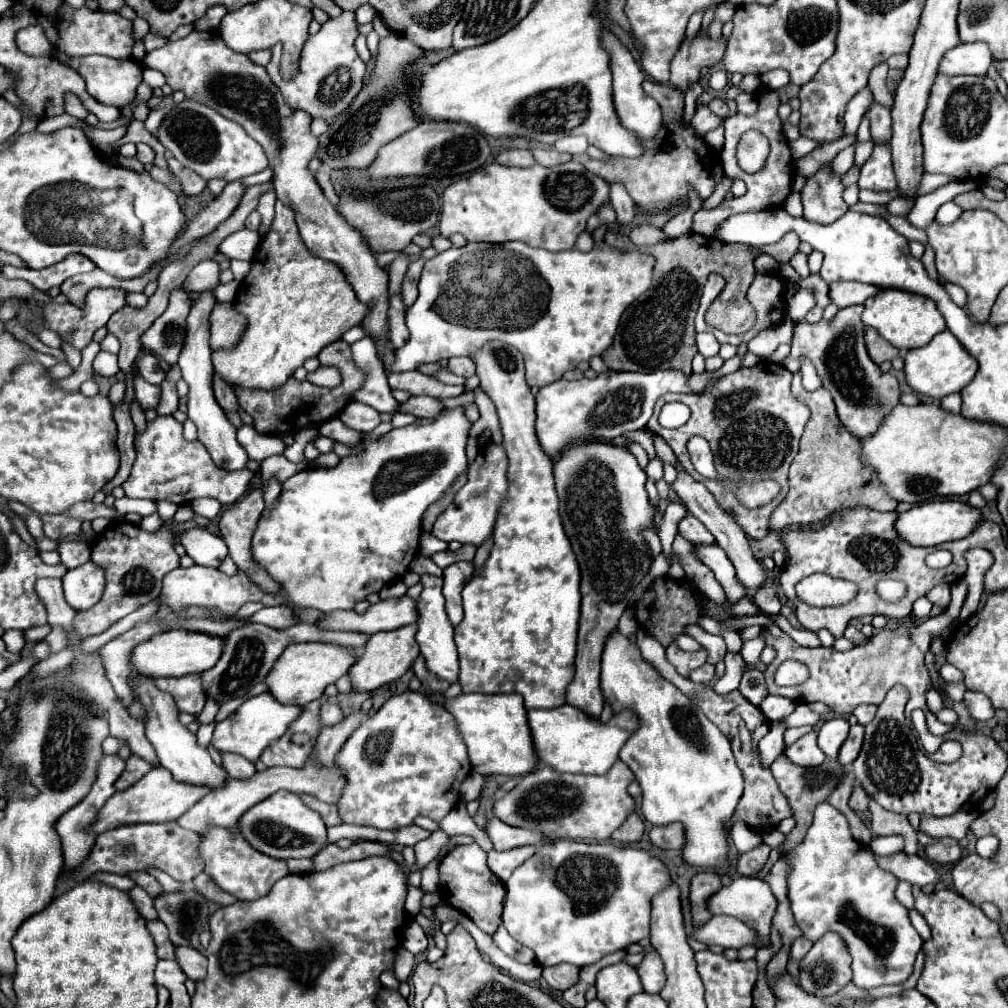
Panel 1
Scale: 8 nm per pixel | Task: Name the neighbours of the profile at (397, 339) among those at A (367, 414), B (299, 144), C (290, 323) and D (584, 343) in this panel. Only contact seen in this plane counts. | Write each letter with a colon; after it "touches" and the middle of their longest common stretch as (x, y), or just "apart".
A: apart
B: touches (386, 320)
C: apart
D: touches (407, 329)

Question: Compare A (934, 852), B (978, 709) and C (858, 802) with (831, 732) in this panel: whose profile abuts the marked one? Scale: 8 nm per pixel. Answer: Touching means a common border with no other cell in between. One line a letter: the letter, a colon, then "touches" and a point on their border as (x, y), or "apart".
A: apart
B: apart
C: apart

